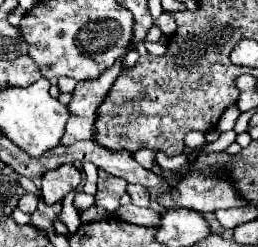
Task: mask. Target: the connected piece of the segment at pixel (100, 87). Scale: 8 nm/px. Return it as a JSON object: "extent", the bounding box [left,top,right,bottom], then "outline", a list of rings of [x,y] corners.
{"extent":[63,58,123,144],"outline":[[[119,58],[119,62],[115,66],[111,66],[111,70],[105,70],[103,72],[103,78],[97,78],[95,82],[79,82],[73,90],[73,98],[71,102],[67,104],[69,110],[71,110],[71,122],[67,122],[67,128],[65,128],[65,134],[63,134],[63,144],[69,144],[71,142],[79,142],[79,140],[95,140],[95,122],[97,122],[97,112],[99,112],[99,106],[103,104],[103,100],[107,98],[109,90],[113,88],[117,76],[121,74],[121,62],[123,58]]]}

